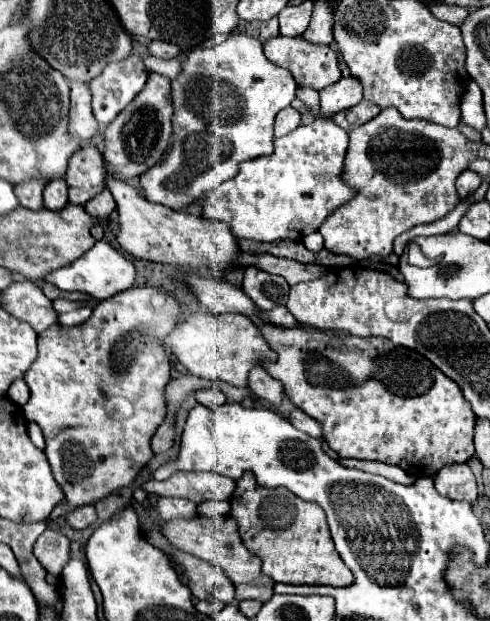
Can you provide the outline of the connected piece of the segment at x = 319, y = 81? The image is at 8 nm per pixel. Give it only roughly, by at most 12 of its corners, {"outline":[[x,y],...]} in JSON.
{"outline":[[277,35],[265,55],[299,87],[321,91],[341,79],[329,45]]}

